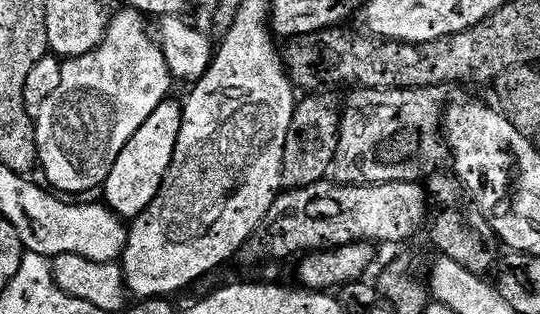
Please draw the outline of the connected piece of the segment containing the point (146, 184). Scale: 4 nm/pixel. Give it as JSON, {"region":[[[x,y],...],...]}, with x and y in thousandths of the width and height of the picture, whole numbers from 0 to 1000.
{"region":[[[320,315],[302,322],[215,500],[211,516],[215,589],[194,586],[189,611],[193,611],[194,634],[191,637],[198,662],[206,666],[217,691],[224,697],[257,694],[281,637],[293,624],[320,535],[322,503],[328,497],[326,449],[333,439],[335,382],[335,325],[330,328]]]}

